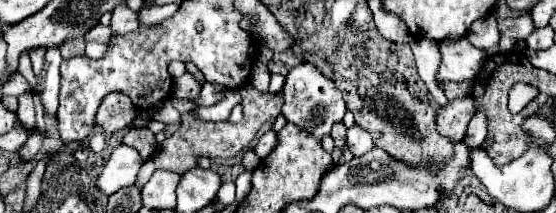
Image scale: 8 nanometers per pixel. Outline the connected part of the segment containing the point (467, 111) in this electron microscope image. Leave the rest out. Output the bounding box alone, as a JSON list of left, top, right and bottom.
[437,96,475,142]

